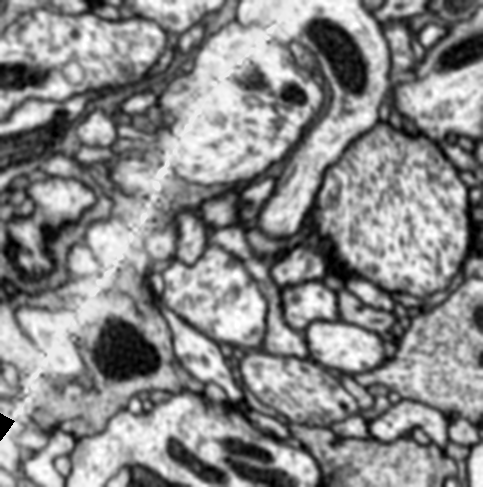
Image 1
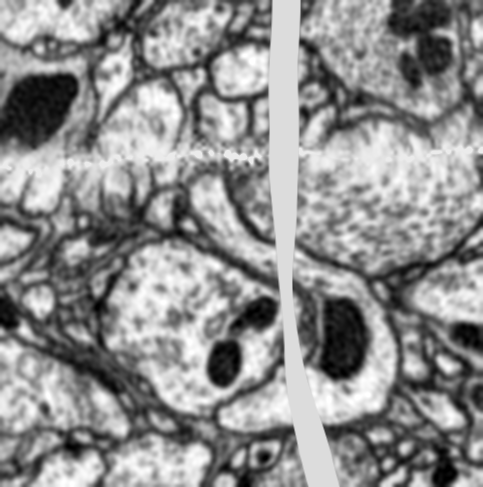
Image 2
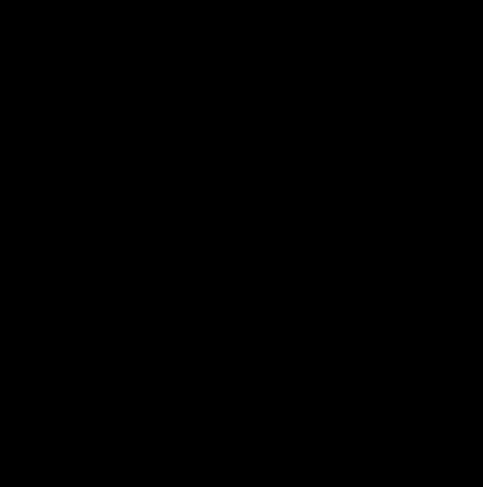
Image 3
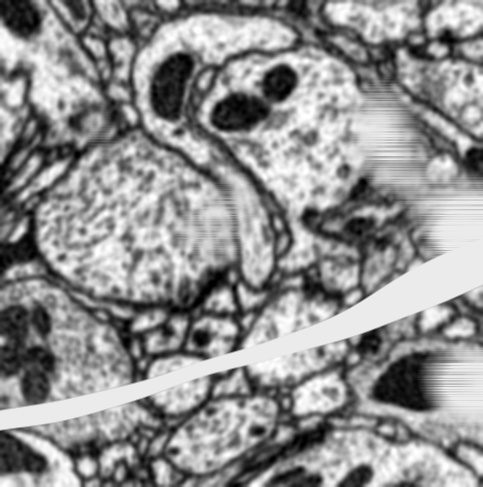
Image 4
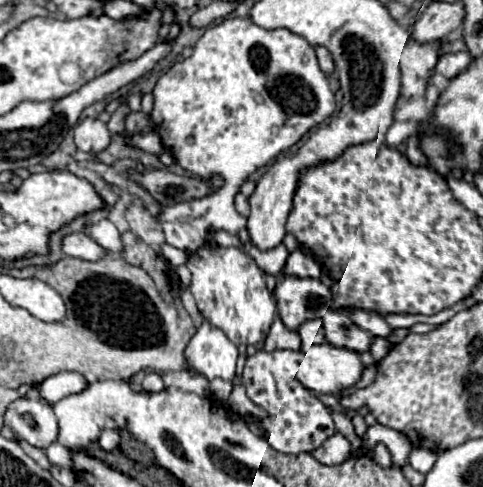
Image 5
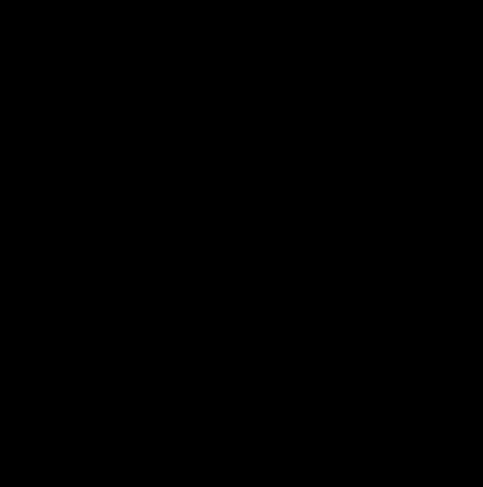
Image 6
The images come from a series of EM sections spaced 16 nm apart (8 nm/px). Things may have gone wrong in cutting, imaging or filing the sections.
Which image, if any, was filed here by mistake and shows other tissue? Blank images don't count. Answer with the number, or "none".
none

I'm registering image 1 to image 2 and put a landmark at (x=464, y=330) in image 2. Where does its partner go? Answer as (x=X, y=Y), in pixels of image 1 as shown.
(x=455, y=60)

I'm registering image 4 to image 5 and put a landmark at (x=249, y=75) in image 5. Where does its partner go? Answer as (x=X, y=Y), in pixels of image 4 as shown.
(x=291, y=99)

